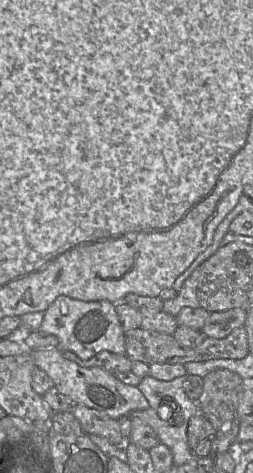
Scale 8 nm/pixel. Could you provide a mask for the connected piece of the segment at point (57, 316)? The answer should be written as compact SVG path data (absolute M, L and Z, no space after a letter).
M59 296L44 312L40 330L57 337L57 348L71 351L82 360L88 360L105 350L124 355L125 333L116 315L115 305L109 301L80 301L68 296Z

